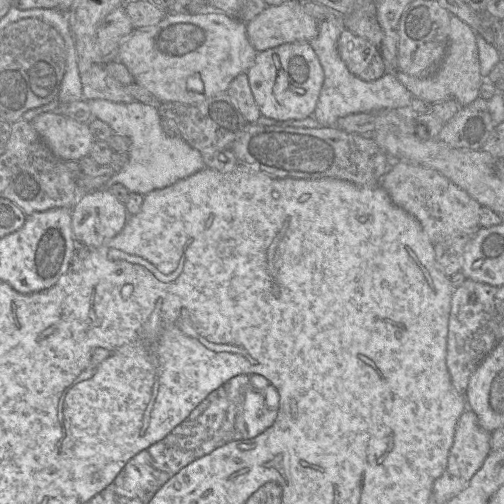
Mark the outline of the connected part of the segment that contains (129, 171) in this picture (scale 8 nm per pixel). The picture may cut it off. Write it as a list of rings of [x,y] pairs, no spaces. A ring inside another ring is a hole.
[[[88,100],[92,117],[107,123],[115,134],[131,139],[128,152],[129,162],[105,184],[110,188],[114,184],[124,185],[129,193],[147,193],[173,185],[179,180],[195,174],[205,167],[202,153],[191,147],[182,137],[170,137],[161,126],[162,118],[155,106],[139,101],[116,103],[108,100]]]

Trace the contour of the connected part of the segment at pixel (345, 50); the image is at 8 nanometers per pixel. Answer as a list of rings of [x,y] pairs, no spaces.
[[[346,28],[339,36],[337,49],[348,70],[364,81],[377,80],[386,72],[378,47]]]

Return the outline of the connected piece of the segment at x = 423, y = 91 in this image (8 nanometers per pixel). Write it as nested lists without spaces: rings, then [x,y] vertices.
[[[451,15],[447,51],[438,70],[425,78],[411,76],[402,71],[397,71],[396,77],[414,97],[429,101],[432,104],[454,100],[461,107],[471,105],[474,100],[480,97],[480,87],[484,80],[480,74],[475,36],[476,32],[468,24],[457,16]]]

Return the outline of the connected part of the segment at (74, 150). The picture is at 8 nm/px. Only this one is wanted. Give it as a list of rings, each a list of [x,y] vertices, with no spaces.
[[[58,111],[42,113],[31,123],[52,152],[63,161],[79,161],[88,156],[95,141],[88,123],[79,123]]]

